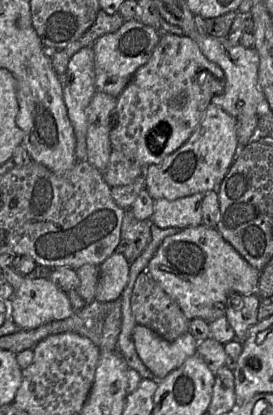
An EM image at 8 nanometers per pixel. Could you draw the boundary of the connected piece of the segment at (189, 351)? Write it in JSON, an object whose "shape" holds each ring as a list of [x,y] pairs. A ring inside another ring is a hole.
{"shape":[[[140,324],[133,328],[132,337],[138,356],[157,380],[182,366],[197,352],[199,344],[189,331],[168,341]]]}

